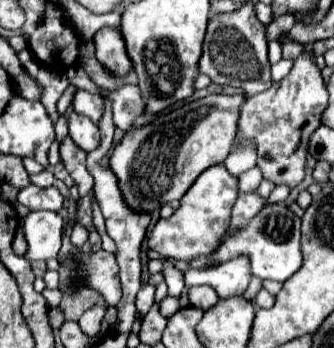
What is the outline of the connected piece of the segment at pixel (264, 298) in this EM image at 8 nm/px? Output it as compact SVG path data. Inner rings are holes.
M261 288L254 298L255 305L259 308L271 308L274 305L275 297L265 288Z

